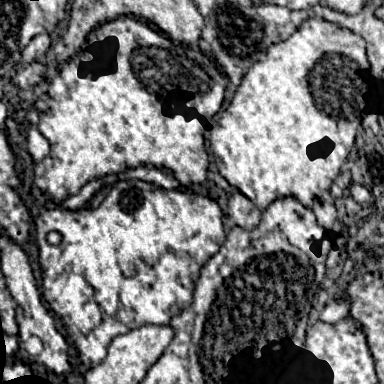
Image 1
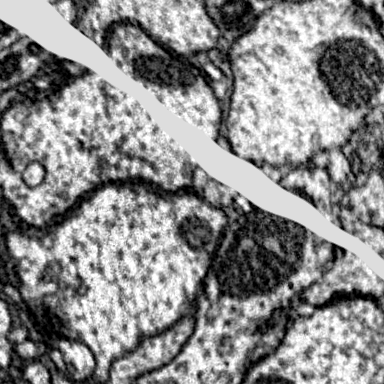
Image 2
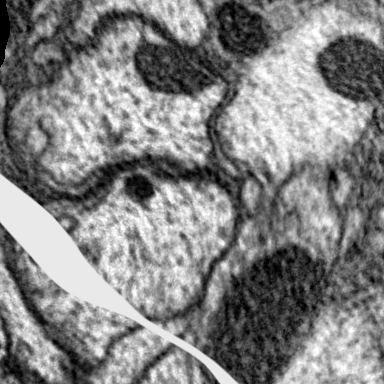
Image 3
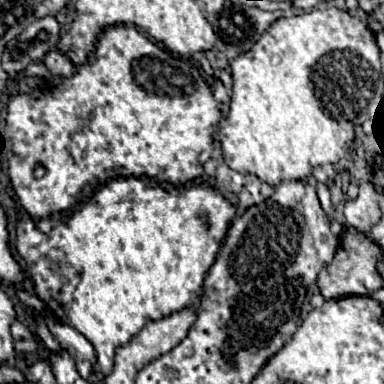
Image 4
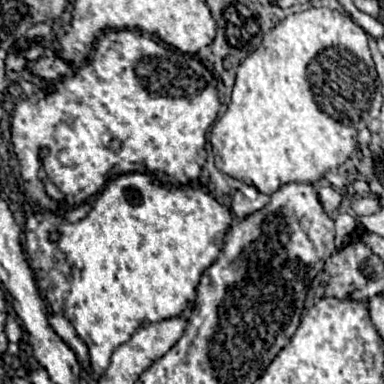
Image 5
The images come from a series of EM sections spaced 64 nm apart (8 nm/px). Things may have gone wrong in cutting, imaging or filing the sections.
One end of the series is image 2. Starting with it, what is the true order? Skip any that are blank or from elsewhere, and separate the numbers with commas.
2, 4, 5, 3, 1

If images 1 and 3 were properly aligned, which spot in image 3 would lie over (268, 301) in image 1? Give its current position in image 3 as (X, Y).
(275, 298)

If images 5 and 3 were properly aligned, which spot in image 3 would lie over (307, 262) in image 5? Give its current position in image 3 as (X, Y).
(314, 262)

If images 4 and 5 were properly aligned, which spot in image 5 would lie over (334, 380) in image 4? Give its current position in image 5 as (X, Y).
(330, 377)

